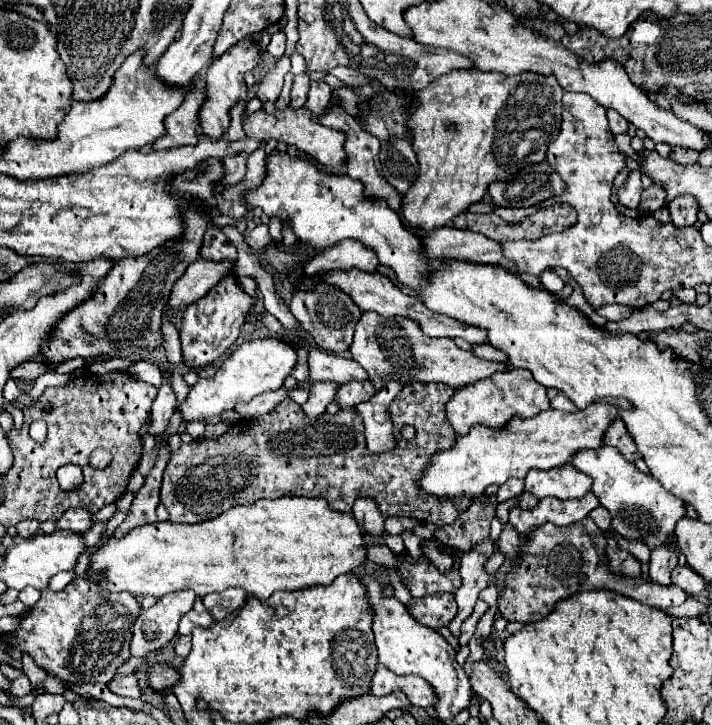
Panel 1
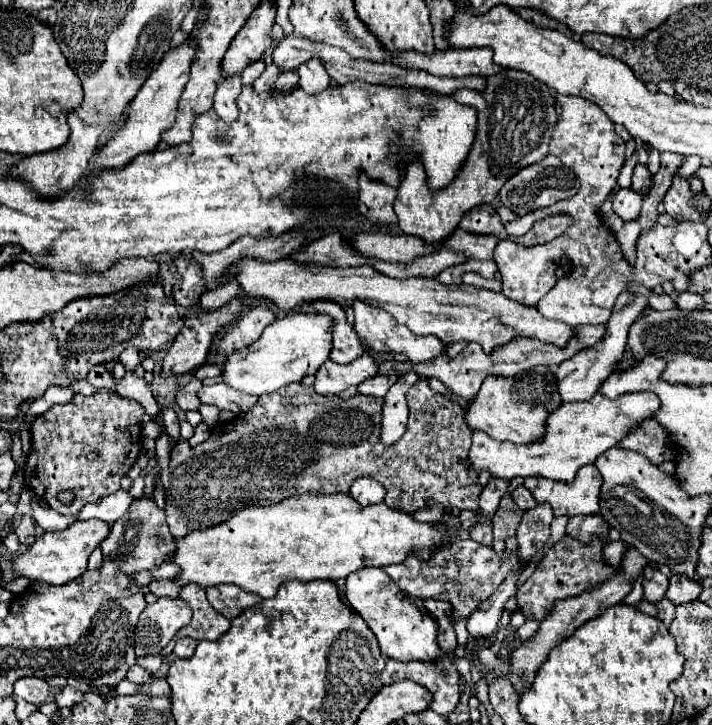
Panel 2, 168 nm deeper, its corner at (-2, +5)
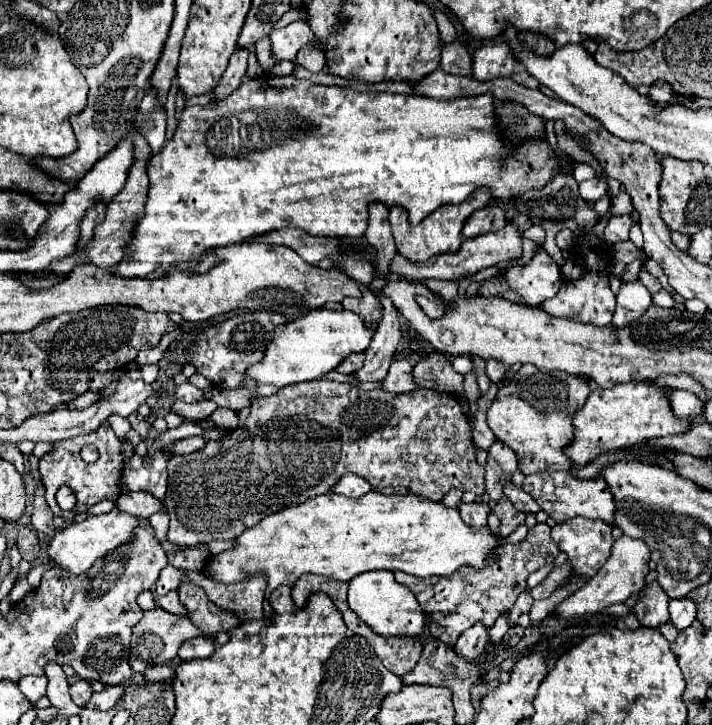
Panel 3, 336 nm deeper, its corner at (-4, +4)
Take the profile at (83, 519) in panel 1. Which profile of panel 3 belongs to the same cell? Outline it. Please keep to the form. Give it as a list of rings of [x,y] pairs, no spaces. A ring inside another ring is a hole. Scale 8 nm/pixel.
[[[136,491],[136,493],[122,493],[116,499],[116,507],[122,513],[130,513],[134,517],[150,517],[152,513],[162,509],[162,501],[158,501],[146,491]]]

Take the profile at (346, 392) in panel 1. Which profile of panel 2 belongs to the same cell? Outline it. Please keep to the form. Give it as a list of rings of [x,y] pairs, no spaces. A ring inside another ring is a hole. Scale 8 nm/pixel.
[[[386,372],[380,376],[374,376],[370,380],[364,380],[358,386],[360,394],[370,394],[370,396],[386,396],[386,392],[390,390],[390,386],[398,380],[398,372]]]

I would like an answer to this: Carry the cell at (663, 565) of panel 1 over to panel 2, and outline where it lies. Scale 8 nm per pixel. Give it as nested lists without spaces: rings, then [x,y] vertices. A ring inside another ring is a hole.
[[[646,566],[646,568],[644,568],[642,588],[644,588],[644,600],[656,604],[658,600],[664,598],[666,590],[668,590],[668,578],[666,578],[662,572],[658,572],[658,570]]]

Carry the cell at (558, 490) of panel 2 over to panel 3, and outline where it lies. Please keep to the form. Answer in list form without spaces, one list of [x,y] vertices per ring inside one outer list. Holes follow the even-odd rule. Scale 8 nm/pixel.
[[[542,471],[528,475],[522,489],[532,495],[532,499],[540,505],[542,511],[546,511],[554,521],[566,521],[572,517],[586,517],[586,519],[602,519],[612,525],[612,517],[616,511],[612,493],[608,491],[608,483],[602,477],[594,479],[578,479],[570,471]]]

